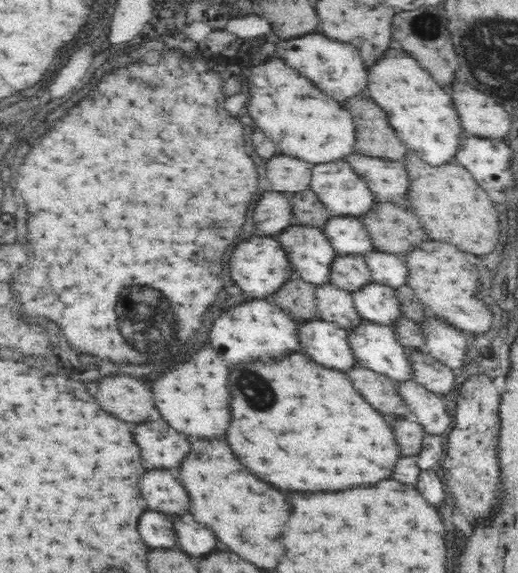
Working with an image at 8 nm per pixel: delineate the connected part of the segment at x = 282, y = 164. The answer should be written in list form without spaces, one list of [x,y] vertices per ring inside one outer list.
[[[275,156],[267,160],[267,178],[273,182],[275,190],[301,192],[311,184],[311,168],[313,166],[309,162],[289,156]]]

